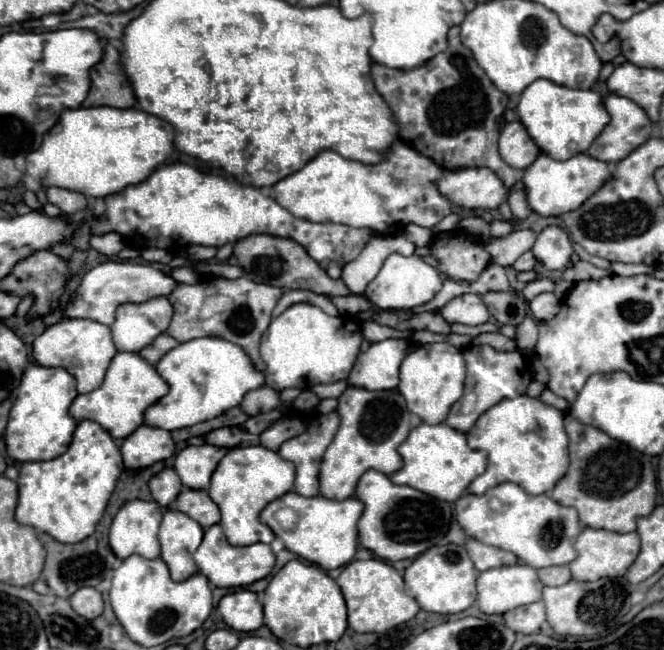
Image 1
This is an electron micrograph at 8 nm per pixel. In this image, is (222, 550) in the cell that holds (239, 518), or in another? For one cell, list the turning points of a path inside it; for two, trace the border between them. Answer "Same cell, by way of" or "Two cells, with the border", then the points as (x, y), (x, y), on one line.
Two cells, with the border (220, 523), (223, 527), (223, 532), (225, 533), (227, 540), (231, 543), (231, 546), (251, 546), (251, 544), (256, 544), (257, 542), (273, 545)

